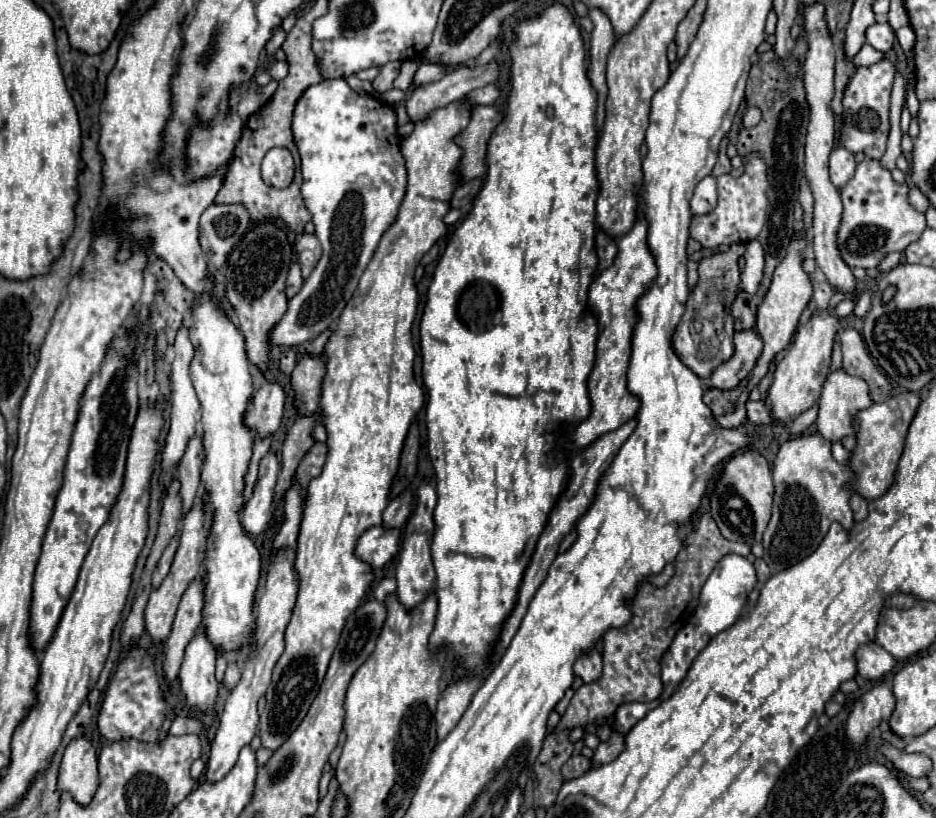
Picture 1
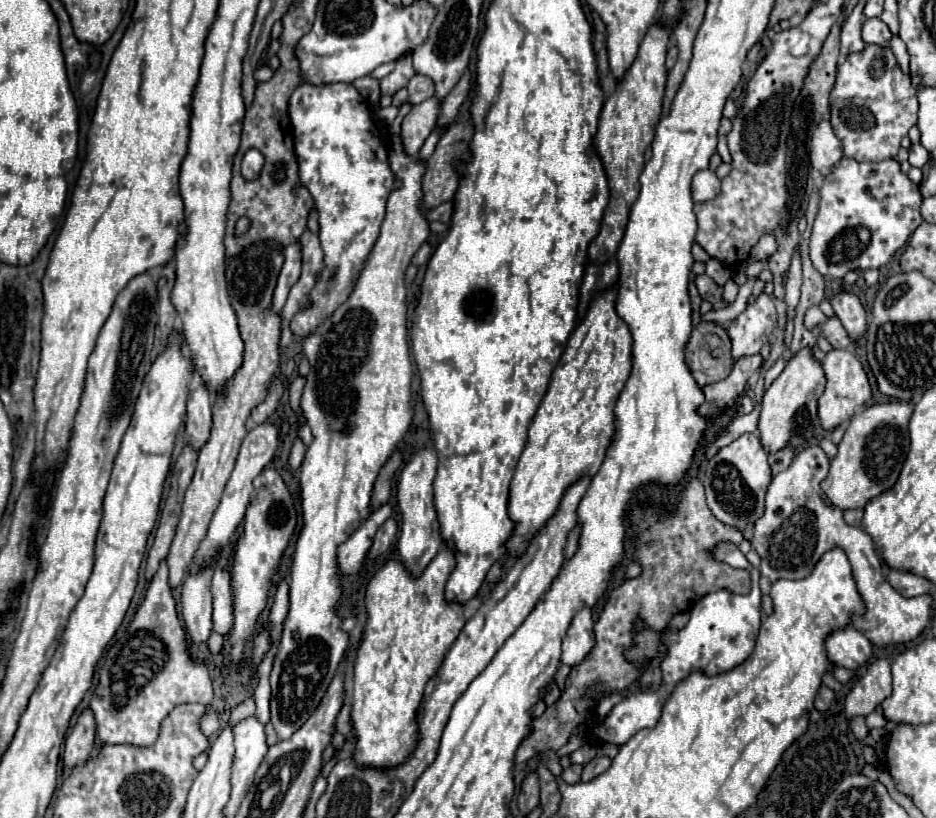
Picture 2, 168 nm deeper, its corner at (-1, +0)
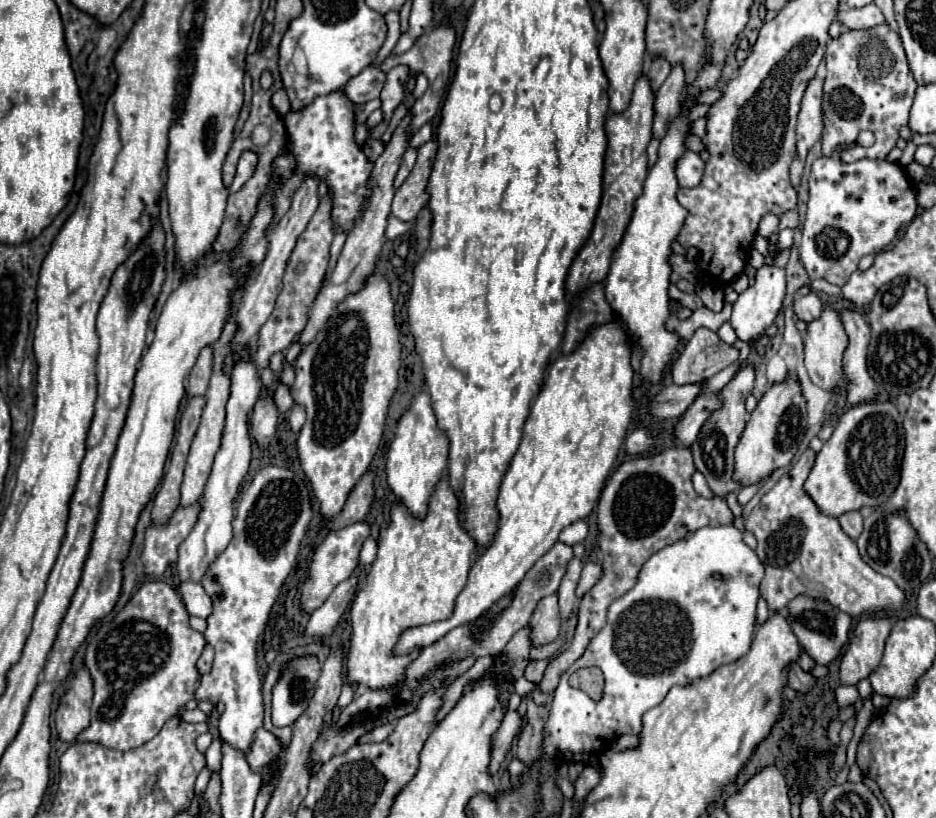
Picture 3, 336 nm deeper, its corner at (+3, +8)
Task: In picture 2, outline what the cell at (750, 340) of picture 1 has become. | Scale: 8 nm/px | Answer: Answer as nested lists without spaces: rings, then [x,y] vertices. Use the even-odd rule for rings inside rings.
[[[761,294],[755,304],[749,304],[745,312],[741,312],[727,328],[733,342],[733,360],[737,362],[743,356],[761,352],[761,348],[771,340],[775,322],[777,312],[773,306],[773,298]]]

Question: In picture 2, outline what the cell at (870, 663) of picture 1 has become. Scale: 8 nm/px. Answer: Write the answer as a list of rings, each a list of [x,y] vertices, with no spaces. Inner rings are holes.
[[[853,626],[833,632],[825,640],[825,646],[827,646],[829,660],[835,666],[845,666],[851,670],[863,668],[873,656],[871,642],[861,632],[857,632]]]

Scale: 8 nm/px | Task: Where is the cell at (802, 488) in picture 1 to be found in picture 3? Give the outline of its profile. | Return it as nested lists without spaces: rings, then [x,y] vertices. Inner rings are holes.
[[[805,450],[793,464],[791,472],[783,478],[799,478],[793,482],[779,480],[759,502],[759,506],[745,520],[745,528],[757,538],[757,556],[765,566],[761,580],[761,596],[767,600],[769,610],[783,610],[789,600],[797,594],[811,598],[823,598],[849,616],[877,614],[881,610],[903,608],[905,594],[901,588],[883,574],[877,574],[869,564],[861,562],[857,544],[841,530],[835,518],[823,516],[815,502],[801,490],[803,476],[793,474],[795,470],[811,470],[815,452]]]

